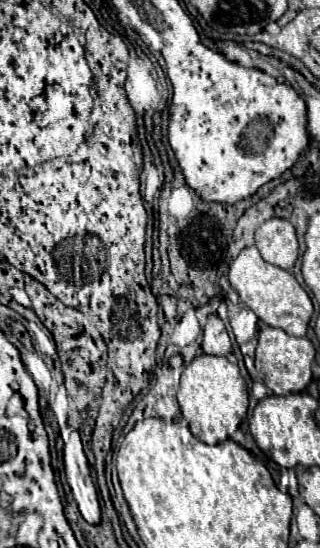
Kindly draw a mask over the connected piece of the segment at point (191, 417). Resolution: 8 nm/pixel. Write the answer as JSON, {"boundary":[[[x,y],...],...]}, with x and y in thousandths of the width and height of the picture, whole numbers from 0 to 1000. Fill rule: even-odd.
{"boundary":[[[619,648],[569,677],[553,730],[575,765],[594,776],[606,797],[644,812],[675,812],[719,801],[775,750],[775,706],[750,684],[738,662],[719,662],[706,651],[675,648]]]}

